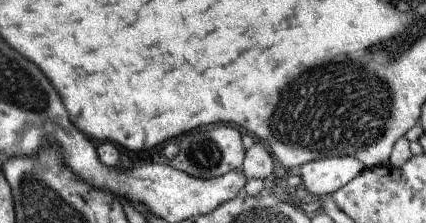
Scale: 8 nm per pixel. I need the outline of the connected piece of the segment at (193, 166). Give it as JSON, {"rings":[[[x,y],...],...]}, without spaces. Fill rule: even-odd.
{"rings":[[[218,124],[214,128],[200,130],[200,132],[188,132],[188,134],[182,136],[178,146],[180,146],[178,154],[172,160],[169,160],[169,166],[202,180],[218,178],[218,176],[238,170],[245,154],[241,135],[238,134],[236,128],[232,128],[228,124]]]}

